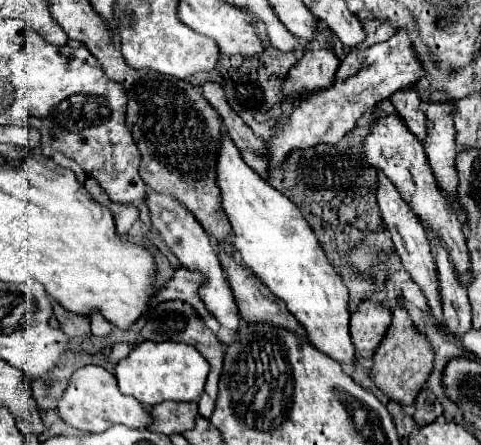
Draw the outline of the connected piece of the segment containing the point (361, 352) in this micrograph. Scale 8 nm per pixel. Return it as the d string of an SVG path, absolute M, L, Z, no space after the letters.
M361 301L351 315L351 339L357 355L363 359L373 359L381 339L391 325L391 309L383 303Z

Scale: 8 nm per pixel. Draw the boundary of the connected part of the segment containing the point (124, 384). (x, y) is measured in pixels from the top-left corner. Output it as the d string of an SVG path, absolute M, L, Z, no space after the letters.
M143 341L141 345L133 347L127 357L117 363L115 377L119 383L121 393L135 397L147 409L155 407L161 401L199 401L203 393L203 385L209 373L209 363L197 349L185 343L175 341Z

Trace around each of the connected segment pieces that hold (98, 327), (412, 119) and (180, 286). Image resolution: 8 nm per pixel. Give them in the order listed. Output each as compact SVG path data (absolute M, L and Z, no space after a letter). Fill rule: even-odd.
M95 313L95 317L91 317L91 331L93 331L93 335L97 335L97 337L107 337L107 335L111 333L111 329L113 329L113 327L111 327L107 321L103 321L99 313Z
M399 89L389 99L395 105L395 109L401 115L401 119L405 121L405 125L409 127L409 131L415 137L423 139L425 133L427 133L427 117L425 117L425 113L421 109L419 93L415 89Z
M177 269L173 279L169 281L169 285L165 289L161 289L157 293L157 299L159 301L169 301L169 299L179 299L179 301L185 301L189 303L191 307L195 307L199 311L199 315L203 317L205 325L209 329L213 329L213 333L219 333L219 323L213 315L209 315L205 303L201 303L201 297L199 297L199 289L205 285L205 277L203 273L197 273L197 271L189 271L189 269Z

